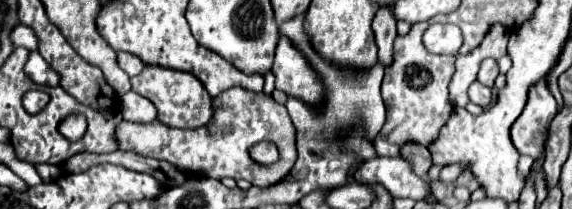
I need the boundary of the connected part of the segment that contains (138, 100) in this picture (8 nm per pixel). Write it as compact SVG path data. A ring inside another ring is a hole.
M136 92L120 96L120 112L124 120L130 122L152 122L156 118L156 108L152 108L152 102L144 100L144 96Z

